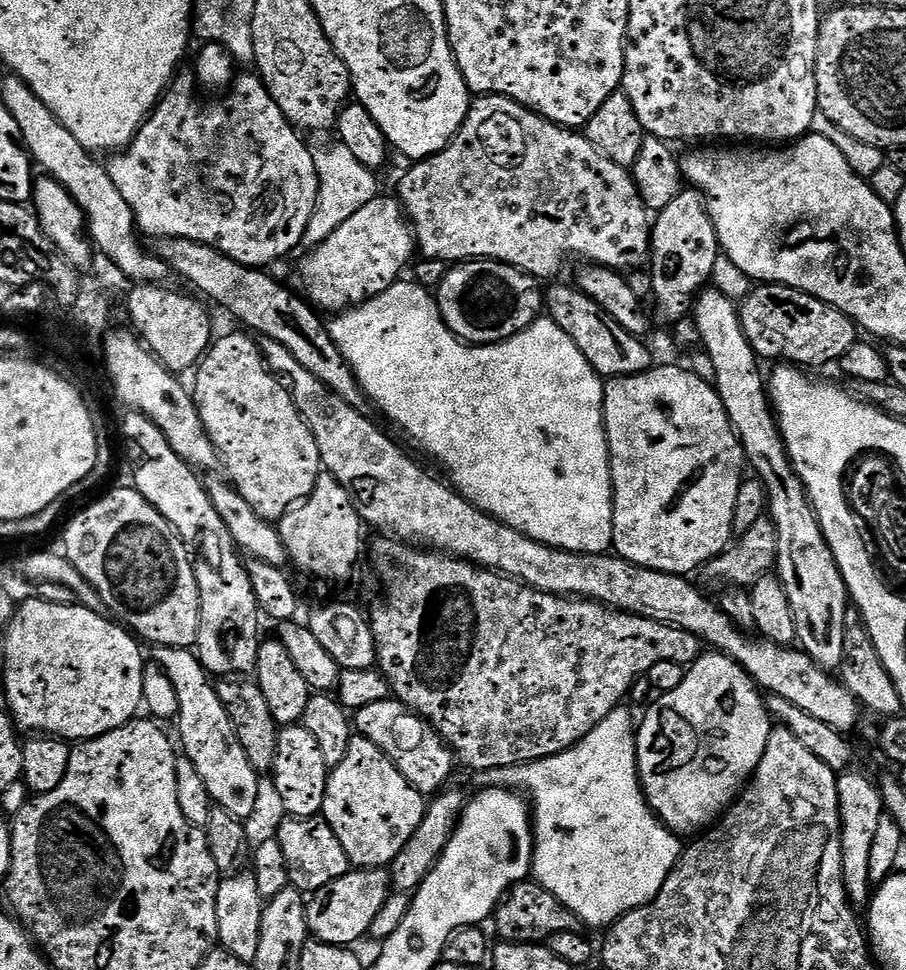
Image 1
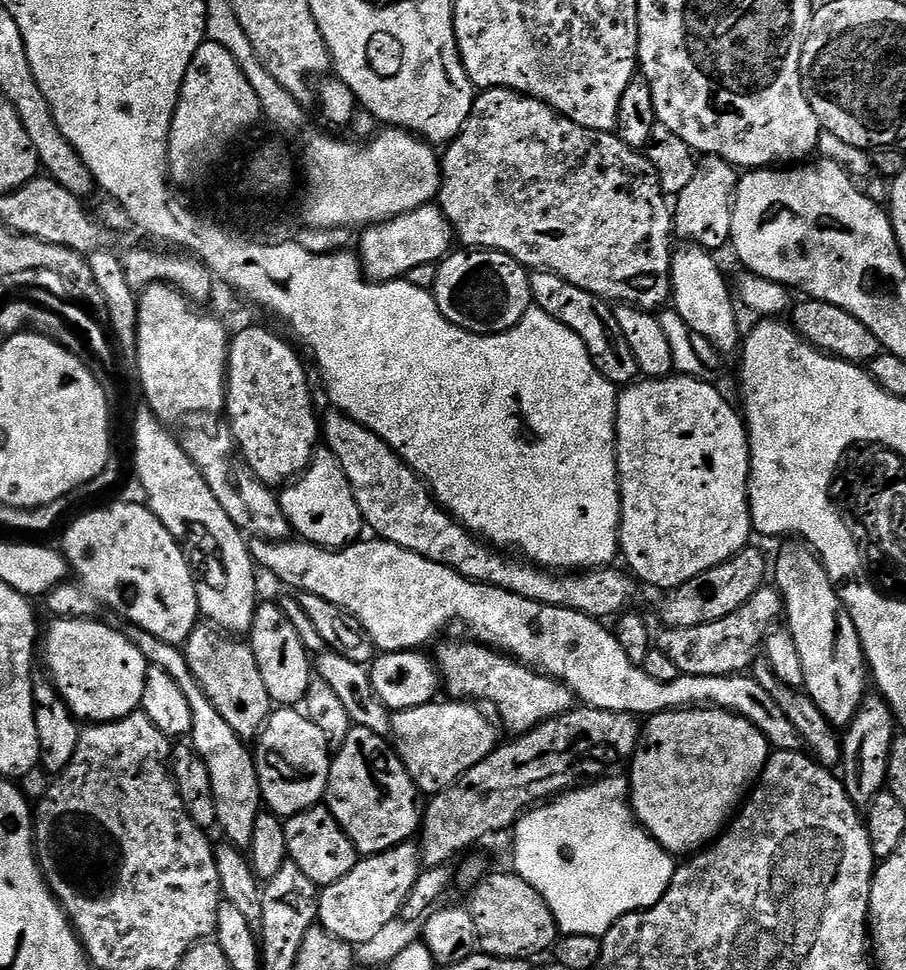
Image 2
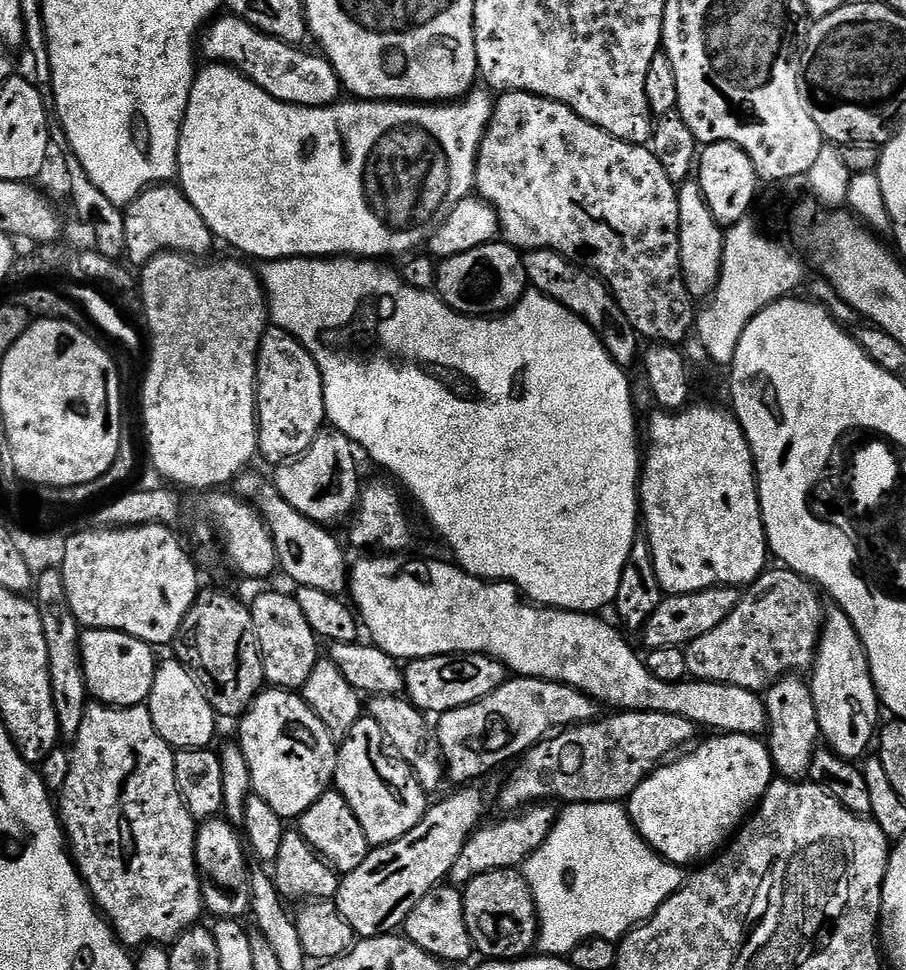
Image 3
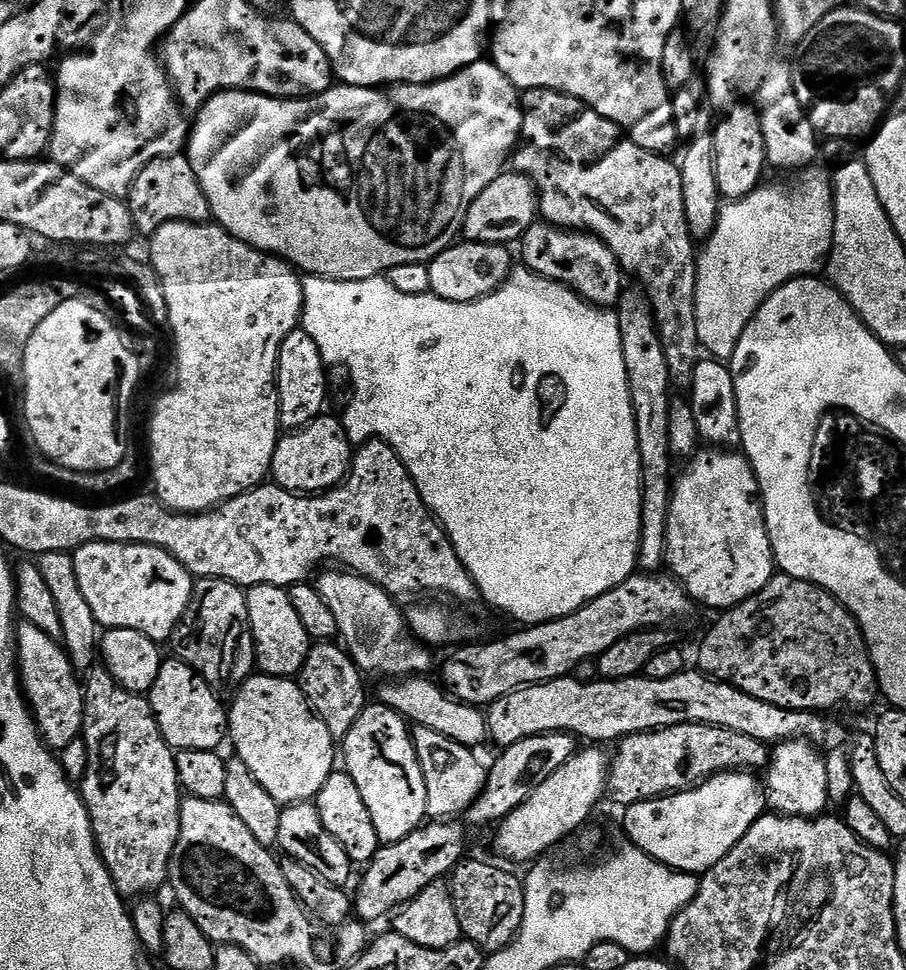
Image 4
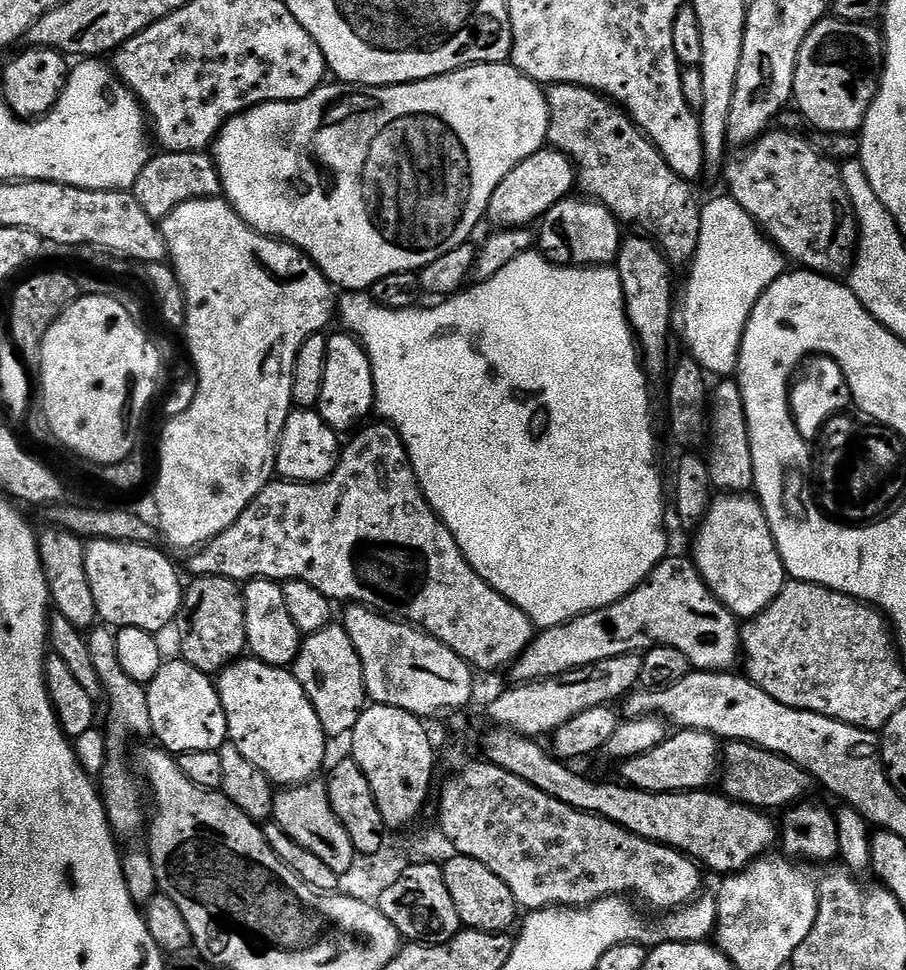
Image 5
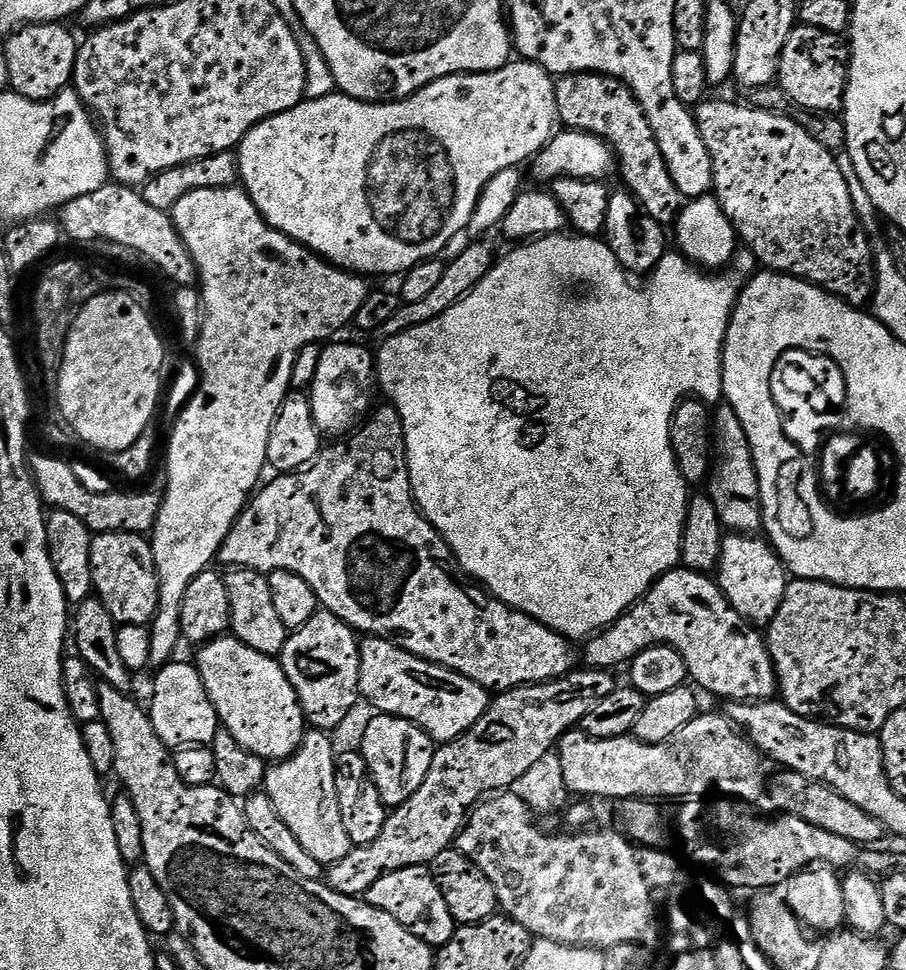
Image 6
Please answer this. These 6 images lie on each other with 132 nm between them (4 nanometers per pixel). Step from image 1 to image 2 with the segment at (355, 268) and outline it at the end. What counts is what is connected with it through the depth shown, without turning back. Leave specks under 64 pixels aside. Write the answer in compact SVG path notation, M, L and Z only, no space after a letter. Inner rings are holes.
M435 203L419 208L417 212L407 212L392 219L384 219L380 223L365 227L363 232L358 259L365 277L373 282L407 277L408 272L414 270L414 266L437 263L454 248L452 222L444 217L443 208Z

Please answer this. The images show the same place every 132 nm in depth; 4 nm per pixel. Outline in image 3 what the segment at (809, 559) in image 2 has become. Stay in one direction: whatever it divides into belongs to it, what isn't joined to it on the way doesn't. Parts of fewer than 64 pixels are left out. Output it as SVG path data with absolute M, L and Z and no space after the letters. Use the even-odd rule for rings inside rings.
M835 606L824 613L820 640L816 644L816 659L810 669L810 687L823 743L844 760L859 761L859 756L871 744L873 747L877 739L882 724L882 705L858 630L846 613Z

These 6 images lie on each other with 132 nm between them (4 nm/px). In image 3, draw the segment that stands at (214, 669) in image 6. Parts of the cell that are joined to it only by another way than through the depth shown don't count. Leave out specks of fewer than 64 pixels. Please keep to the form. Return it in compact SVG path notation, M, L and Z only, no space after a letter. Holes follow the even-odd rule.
M269 687L261 691L256 700L248 707L248 711L239 717L240 737L238 743L246 762L250 766L252 790L262 798L262 802L274 809L274 814L283 816L285 821L292 822L301 816L322 794L329 791L336 774L337 741L330 738L326 726L318 722L318 714L310 710L303 695L292 690Z

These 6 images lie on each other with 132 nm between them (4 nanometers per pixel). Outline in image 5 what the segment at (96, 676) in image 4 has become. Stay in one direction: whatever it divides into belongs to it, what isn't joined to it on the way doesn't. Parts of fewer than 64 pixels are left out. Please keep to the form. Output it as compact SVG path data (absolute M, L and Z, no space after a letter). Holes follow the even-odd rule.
M96 626L91 629L87 633L86 639L88 641L88 645L90 646L90 658L94 658L94 667L98 670L98 678L102 682L102 686L104 687L104 696L106 697L106 701L108 700L108 724L106 723L106 735L108 738L108 764L104 767L103 776L99 777L98 780L98 788L102 793L102 799L104 801L104 809L108 812L108 823L111 824L113 833L117 837L123 838L123 836L132 836L135 832L143 833L146 828L146 812L144 816L144 796L146 800L146 792L142 787L141 781L137 779L135 775L134 777L128 773L128 768L123 764L124 755L128 752L128 743L131 742L132 736L146 736L146 738L152 736L152 723L150 722L150 706L148 705L148 693L146 691L145 685L139 684L138 682L134 682L134 678L130 678L130 674L126 674L126 670L122 670L122 662L118 662L118 642L116 641L116 632L113 631L111 627L108 626Z

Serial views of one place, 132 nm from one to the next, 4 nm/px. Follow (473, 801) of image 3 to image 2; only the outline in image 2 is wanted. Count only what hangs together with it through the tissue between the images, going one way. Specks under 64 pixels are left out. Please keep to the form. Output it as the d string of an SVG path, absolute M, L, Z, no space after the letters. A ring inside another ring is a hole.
M412 842L380 852L377 856L357 859L354 870L350 870L346 878L338 878L338 882L320 889L319 924L353 946L378 939L392 923L397 923L402 906L410 890L414 890L414 882L421 871L420 850Z

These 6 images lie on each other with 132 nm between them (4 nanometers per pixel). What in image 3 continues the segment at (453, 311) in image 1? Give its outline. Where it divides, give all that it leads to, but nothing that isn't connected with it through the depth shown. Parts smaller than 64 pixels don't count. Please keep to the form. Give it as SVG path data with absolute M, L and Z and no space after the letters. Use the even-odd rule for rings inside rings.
M503 242L483 244L466 254L447 257L438 268L438 295L464 316L491 318L509 312L529 291L523 255Z

